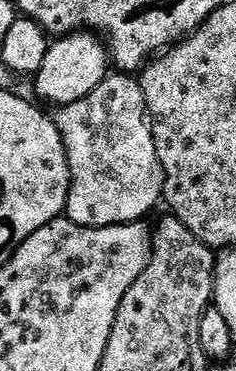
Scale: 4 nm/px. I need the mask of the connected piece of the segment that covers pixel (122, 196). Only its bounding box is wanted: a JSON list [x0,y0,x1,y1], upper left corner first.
[53,75,163,227]

